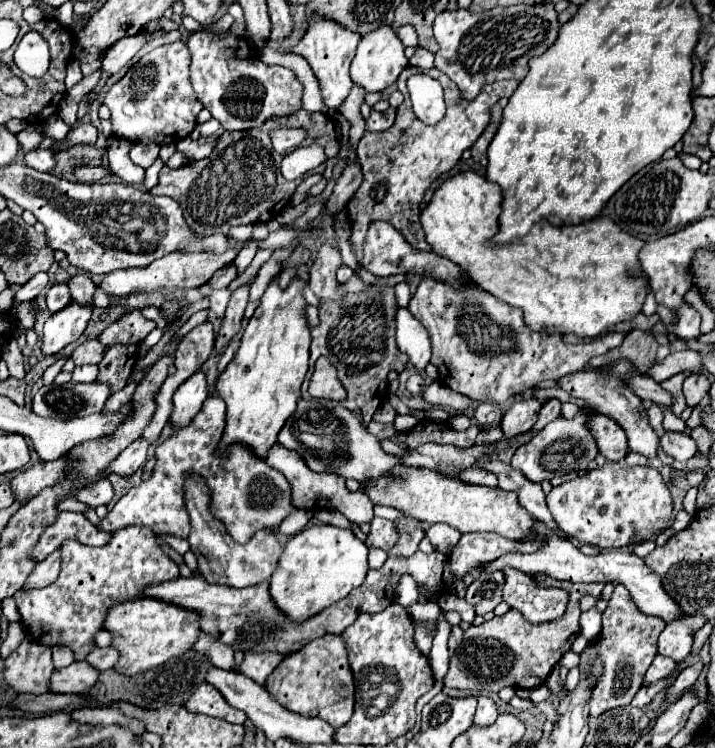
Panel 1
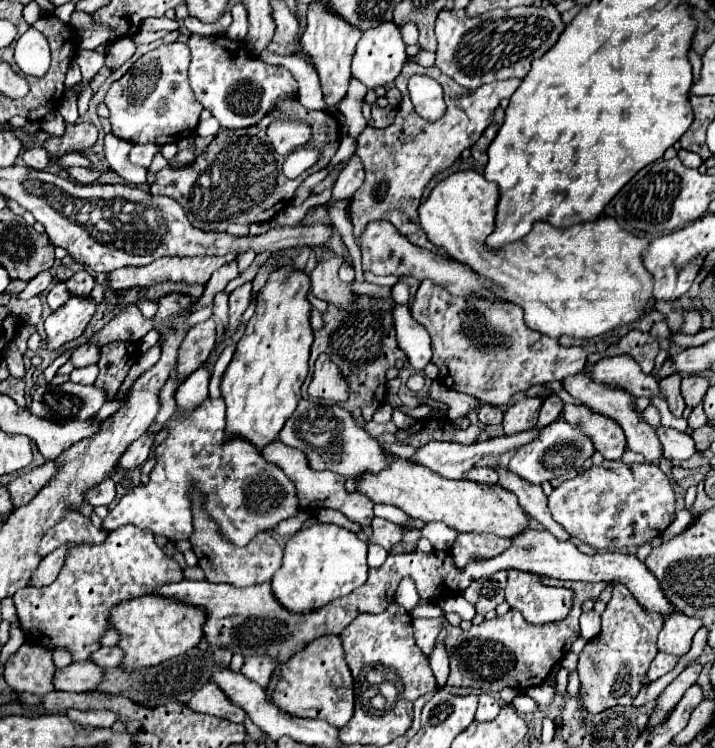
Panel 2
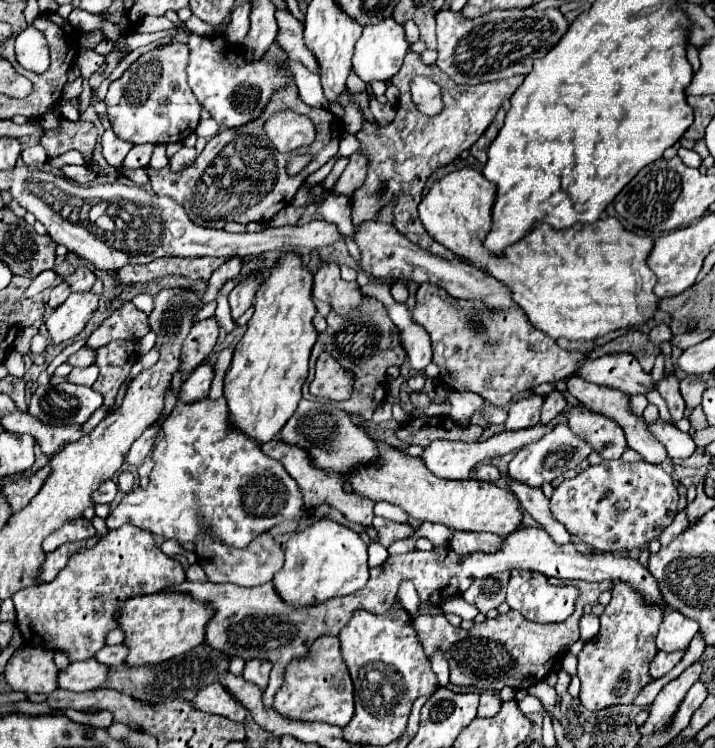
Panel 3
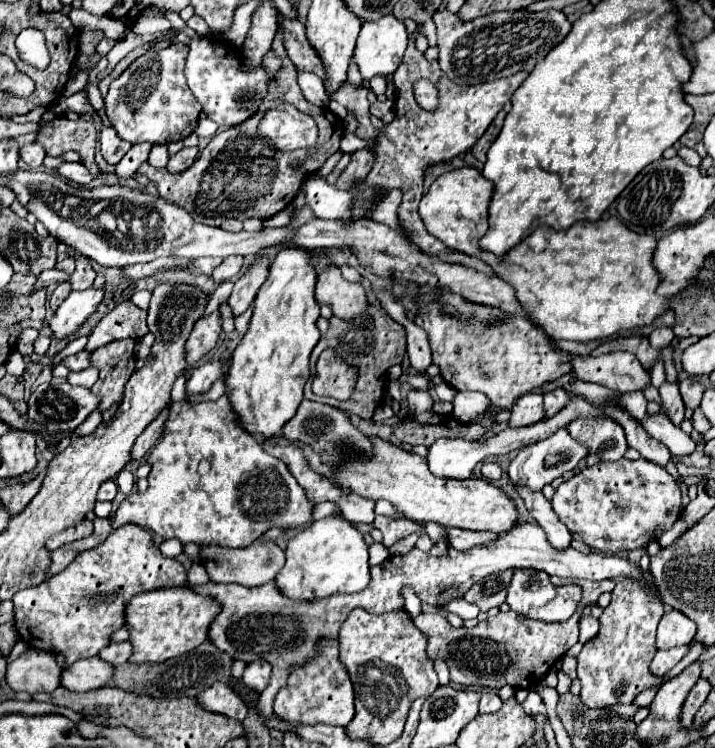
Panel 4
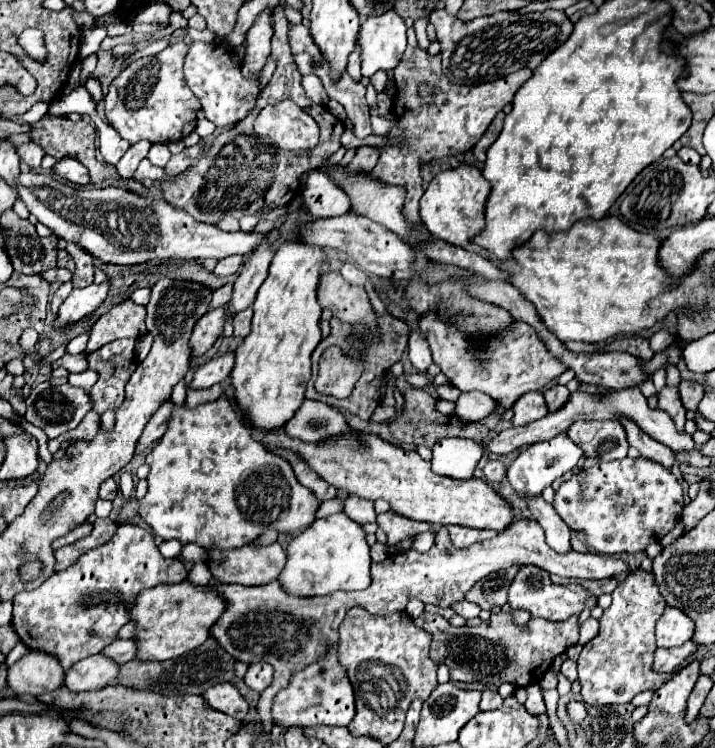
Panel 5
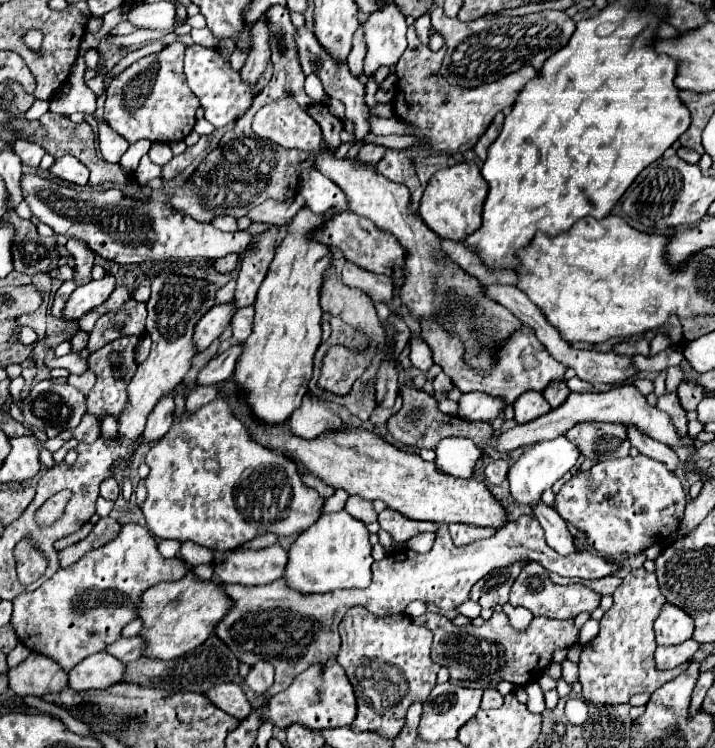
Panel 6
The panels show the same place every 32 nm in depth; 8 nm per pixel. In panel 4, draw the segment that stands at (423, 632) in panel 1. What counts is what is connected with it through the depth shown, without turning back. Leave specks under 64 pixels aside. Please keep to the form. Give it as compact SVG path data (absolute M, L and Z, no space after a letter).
M551 576L550 581L555 586L566 584L578 584L582 588L582 602L578 602L576 614L572 614L566 622L560 624L544 624L538 620L524 620L518 612L498 612L494 616L494 634L486 634L484 626L490 626L486 622L476 624L474 628L454 628L442 614L428 614L422 612L416 616L416 628L426 634L428 640L428 656L434 660L436 656L450 662L450 680L464 686L482 686L490 690L500 690L504 684L512 688L528 688L536 686L544 680L548 670L554 666L554 662L564 656L576 642L578 642L578 620L582 614L582 608L586 604L592 604L598 600L602 592L614 590L614 580L602 580L602 582L588 582L588 580L564 579Z

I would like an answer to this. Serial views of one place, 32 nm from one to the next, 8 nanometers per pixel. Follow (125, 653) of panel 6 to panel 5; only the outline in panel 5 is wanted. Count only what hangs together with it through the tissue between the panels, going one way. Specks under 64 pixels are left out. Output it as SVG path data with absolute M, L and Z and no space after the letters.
M114 640L110 646L106 646L106 650L102 650L102 654L106 654L106 658L114 660L114 662L130 662L136 656L136 642L134 640Z

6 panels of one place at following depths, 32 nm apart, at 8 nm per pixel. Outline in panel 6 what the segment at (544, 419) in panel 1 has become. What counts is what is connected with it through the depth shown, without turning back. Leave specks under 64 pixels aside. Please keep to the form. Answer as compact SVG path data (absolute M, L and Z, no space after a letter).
M552 382L542 394L544 394L544 398L550 402L552 408L558 408L558 406L568 398L570 390L568 390L568 386L562 384L562 382Z

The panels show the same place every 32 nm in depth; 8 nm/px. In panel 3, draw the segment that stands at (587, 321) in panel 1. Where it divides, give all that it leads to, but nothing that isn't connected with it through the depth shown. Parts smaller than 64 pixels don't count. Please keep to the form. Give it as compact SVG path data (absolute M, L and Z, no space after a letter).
M462 168L450 172L430 188L428 196L418 206L420 222L430 238L434 238L438 244L446 246L464 262L502 282L536 330L542 330L554 340L560 336L570 340L594 340L620 328L638 326L656 312L658 298L652 292L656 276L646 266L646 258L652 248L650 238L624 230L616 218L600 218L594 224L574 224L564 230L554 230L550 224L536 224L532 234L508 246L502 254L492 254L482 246L482 242L492 228L494 198L496 186L492 182L472 168Z

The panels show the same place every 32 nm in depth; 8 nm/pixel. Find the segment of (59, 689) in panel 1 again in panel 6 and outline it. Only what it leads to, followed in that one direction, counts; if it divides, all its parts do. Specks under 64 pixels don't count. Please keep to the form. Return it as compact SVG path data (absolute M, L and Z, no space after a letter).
M108 652L92 654L84 658L74 670L68 672L68 686L76 692L94 690L94 688L108 688L116 684L124 674L124 664L118 662Z

